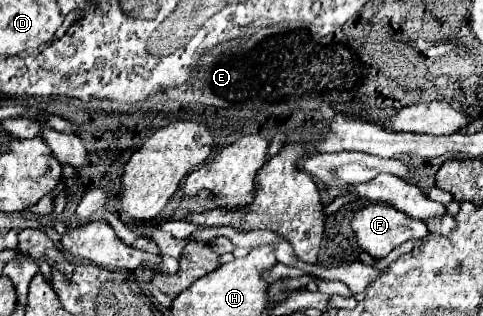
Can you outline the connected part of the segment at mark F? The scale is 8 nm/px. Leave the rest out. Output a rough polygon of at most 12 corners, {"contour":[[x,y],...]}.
{"contour":[[368,205],[352,219],[372,257],[426,239],[424,223],[392,205]]}

